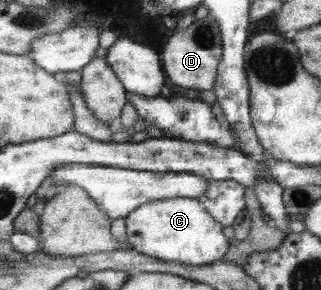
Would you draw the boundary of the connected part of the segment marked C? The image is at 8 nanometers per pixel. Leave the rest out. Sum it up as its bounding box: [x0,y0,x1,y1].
[125,198,228,266]

